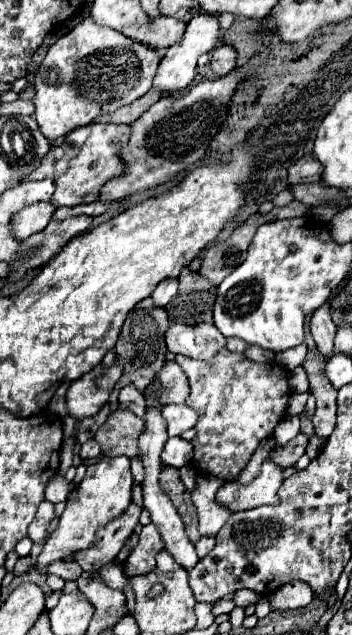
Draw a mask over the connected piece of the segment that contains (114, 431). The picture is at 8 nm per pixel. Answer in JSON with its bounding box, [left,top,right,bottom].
[95,406,143,456]

